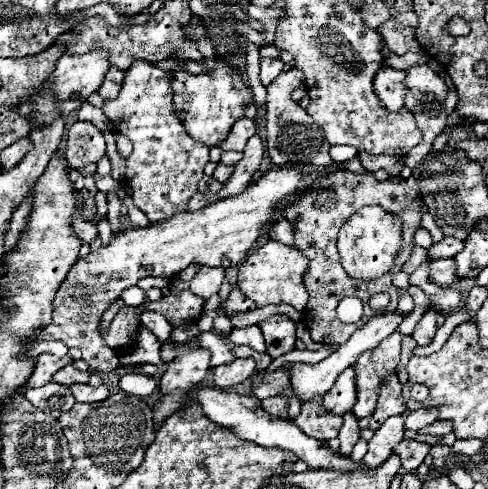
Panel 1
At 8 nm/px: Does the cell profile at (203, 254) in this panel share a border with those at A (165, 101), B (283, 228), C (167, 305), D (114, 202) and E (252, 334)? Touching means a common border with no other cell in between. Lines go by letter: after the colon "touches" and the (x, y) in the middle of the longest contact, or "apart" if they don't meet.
A: touches (169, 216)
B: touches (269, 222)
C: touches (186, 267)
D: touches (120, 229)
E: apart

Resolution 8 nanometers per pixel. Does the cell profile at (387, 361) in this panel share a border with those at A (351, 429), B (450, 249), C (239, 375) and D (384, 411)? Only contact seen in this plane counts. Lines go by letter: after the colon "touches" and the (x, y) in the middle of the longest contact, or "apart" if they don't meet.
A: touches (354, 415)
B: apart
C: apart
D: touches (379, 392)

